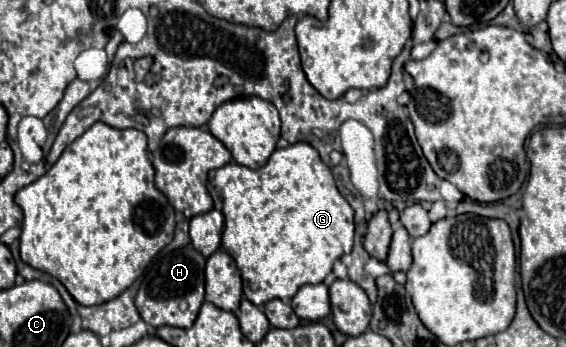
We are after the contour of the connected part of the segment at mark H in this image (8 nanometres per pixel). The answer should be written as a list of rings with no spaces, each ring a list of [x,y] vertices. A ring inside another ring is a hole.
[[[190,244],[184,248],[176,248],[168,254],[156,256],[148,266],[140,290],[136,294],[136,306],[142,320],[154,328],[164,324],[176,328],[190,328],[204,302],[204,264],[206,258]],[[182,302],[188,304],[186,310],[180,308]]]

